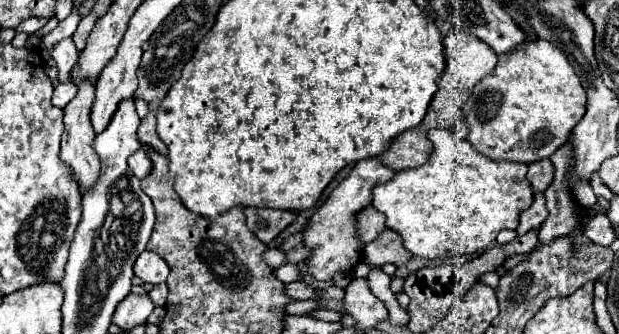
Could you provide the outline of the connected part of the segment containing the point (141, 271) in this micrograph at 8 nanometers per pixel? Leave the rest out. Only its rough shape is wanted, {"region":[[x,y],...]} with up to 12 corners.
{"region":[[144,250],[134,274],[144,282],[166,282],[170,268],[158,254]]}

